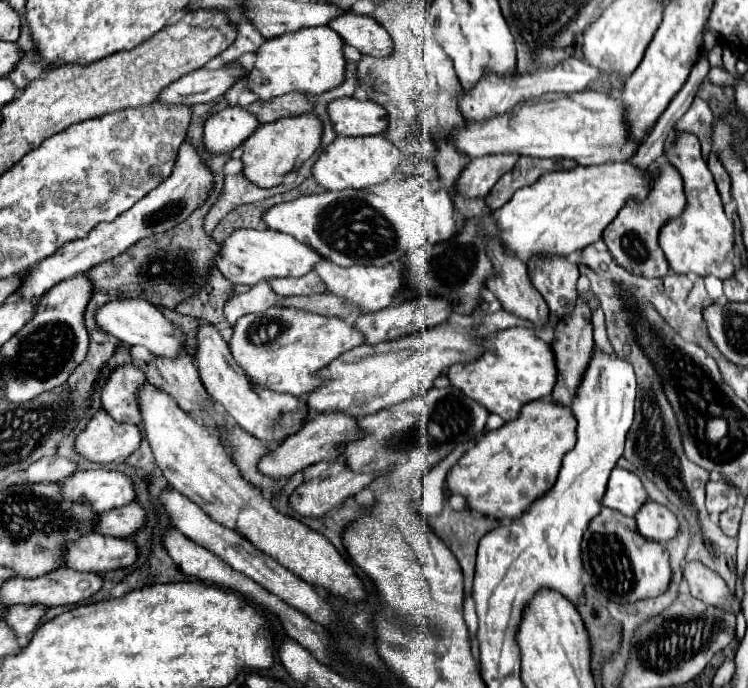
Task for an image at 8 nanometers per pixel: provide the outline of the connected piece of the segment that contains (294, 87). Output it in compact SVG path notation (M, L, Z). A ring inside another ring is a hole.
M302 27L300 31L284 33L276 39L266 39L258 49L258 63L246 75L246 87L258 95L260 101L268 101L292 91L304 95L320 95L338 87L344 81L344 53L342 39L330 27Z

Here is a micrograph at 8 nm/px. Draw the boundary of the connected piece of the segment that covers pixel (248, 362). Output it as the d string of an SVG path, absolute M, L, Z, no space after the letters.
M270 307L264 313L250 313L240 317L234 325L228 347L244 375L254 385L304 399L308 391L316 389L320 383L314 373L348 349L360 345L360 341L362 335L340 317L324 317L298 309Z

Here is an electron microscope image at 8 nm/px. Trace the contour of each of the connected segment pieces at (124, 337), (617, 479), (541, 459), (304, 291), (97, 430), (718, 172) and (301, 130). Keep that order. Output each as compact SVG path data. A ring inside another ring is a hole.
M112 299L94 311L94 321L100 329L104 329L108 335L114 335L118 341L126 345L142 345L154 355L176 357L178 351L184 347L182 331L178 331L152 303L144 299Z
M614 467L606 493L602 497L602 505L610 507L614 511L620 511L622 515L634 517L644 501L646 501L646 491L644 491L638 475L626 471L622 467Z
M532 401L522 407L520 415L508 423L504 423L496 431L488 431L472 449L468 449L458 463L446 475L446 489L450 495L462 495L466 499L466 509L476 511L494 519L516 519L526 511L552 483L556 483L556 475L562 467L562 457L572 451L576 437L576 419L572 411L564 405L556 405L552 401Z
M312 271L304 277L288 277L288 279L270 279L268 285L272 291L280 297L286 295L312 295L312 293L324 293L324 285L318 279L318 275Z
M102 409L78 433L74 451L92 463L124 461L140 445L140 429L130 423L118 423Z
M710 153L710 159L708 159L708 167L714 175L714 181L716 181L716 187L718 187L718 193L722 197L722 203L724 205L730 205L732 197L730 197L730 177L726 173L726 169L722 167L720 159L716 157L716 153Z
M314 113L296 115L296 117L282 117L278 121L258 125L258 129L242 143L242 175L258 187L274 187L284 181L284 175L290 173L294 167L298 169L300 163L310 159L320 145L322 125Z

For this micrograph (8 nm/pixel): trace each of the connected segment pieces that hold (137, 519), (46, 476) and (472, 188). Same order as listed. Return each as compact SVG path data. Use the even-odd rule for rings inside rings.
M130 503L112 511L96 515L94 533L110 537L128 537L144 523L144 509L138 503Z
M44 457L32 463L24 475L28 483L56 483L76 471L76 463L64 457Z
M488 155L488 157L472 159L466 165L466 169L460 173L460 179L456 183L458 195L464 199L486 197L488 191L494 187L494 183L504 173L508 173L516 161L518 155Z

